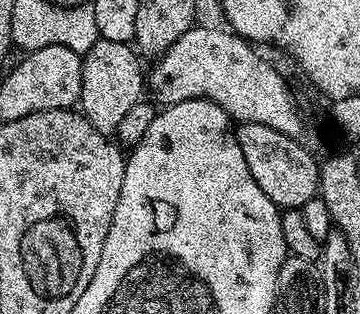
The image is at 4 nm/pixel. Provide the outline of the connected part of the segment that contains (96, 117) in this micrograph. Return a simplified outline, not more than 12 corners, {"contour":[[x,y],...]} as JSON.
{"contour":[[100,37],[81,60],[79,110],[99,133],[147,91],[138,52]]}

